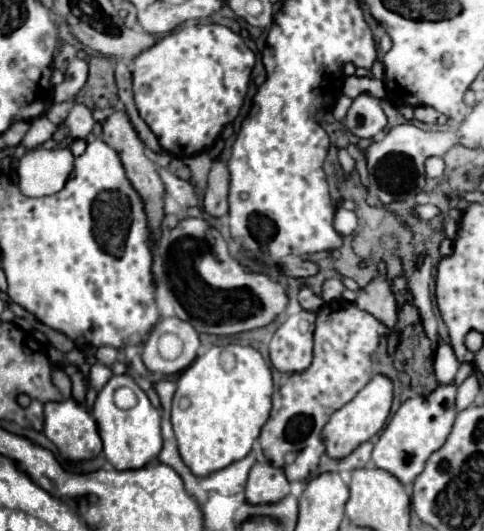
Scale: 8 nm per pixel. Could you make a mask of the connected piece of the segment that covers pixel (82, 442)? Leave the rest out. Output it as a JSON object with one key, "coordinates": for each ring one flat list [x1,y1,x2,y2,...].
{"coordinates":[[73,397,63,399,63,401,45,403,45,427,43,427,43,433,57,445,61,455,65,459,69,459,69,461,93,459,103,449,103,441,101,441,101,435,99,435,97,421,87,411,87,407,83,403,77,403]]}

